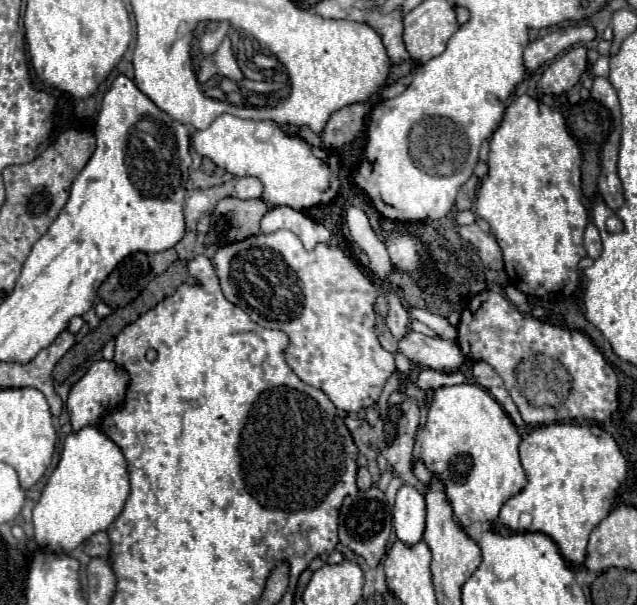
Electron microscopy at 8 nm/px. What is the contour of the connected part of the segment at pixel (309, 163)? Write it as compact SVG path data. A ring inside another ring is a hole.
M224 113L208 129L192 131L190 147L198 155L212 159L218 167L226 169L236 177L246 177L246 175L258 177L264 183L262 199L266 199L270 207L288 205L298 211L308 209L312 205L332 201L340 189L338 153L322 149L322 157L320 157L316 147L312 147L298 135L296 137L286 135L272 121L250 121Z

